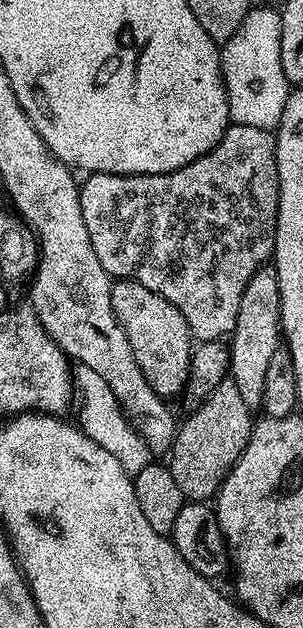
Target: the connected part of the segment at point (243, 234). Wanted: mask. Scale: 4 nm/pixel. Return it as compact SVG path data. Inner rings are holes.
M232 124L217 144L205 155L201 155L193 163L185 167L173 170L172 173L92 173L84 176L84 181L79 185L79 202L81 203L81 215L85 219L85 231L89 231L89 243L93 243L93 251L97 251L97 259L101 259L101 267L112 279L130 279L141 283L141 287L149 287L157 295L169 299L177 311L185 319L185 323L191 329L192 338L196 342L230 338L235 332L237 323L237 307L241 307L241 294L249 279L257 270L272 260L275 251L275 232L277 231L277 215L279 214L279 176L277 175L277 155L275 154L276 134L270 129L261 127L245 127ZM155 209L155 221L163 228L163 233L155 237L151 230L151 212Z

